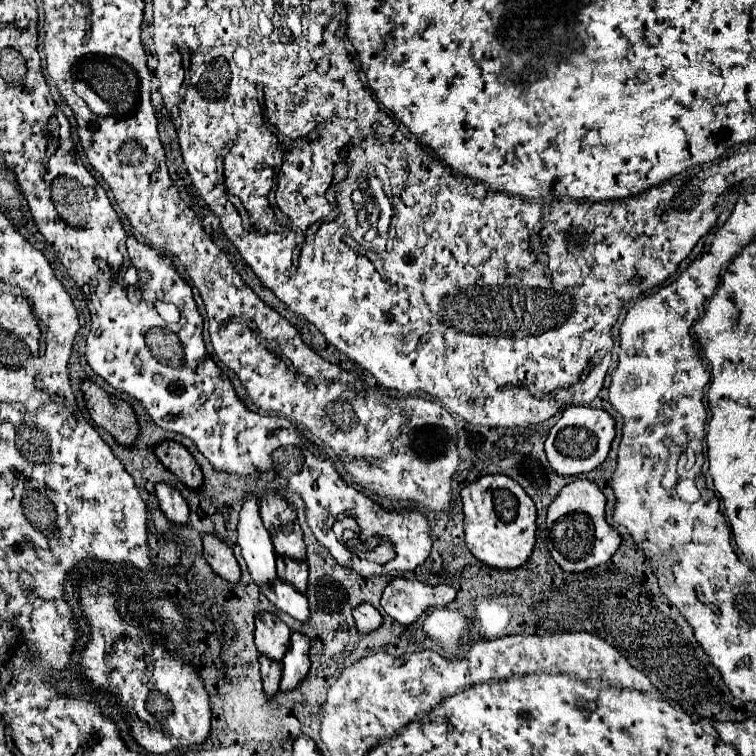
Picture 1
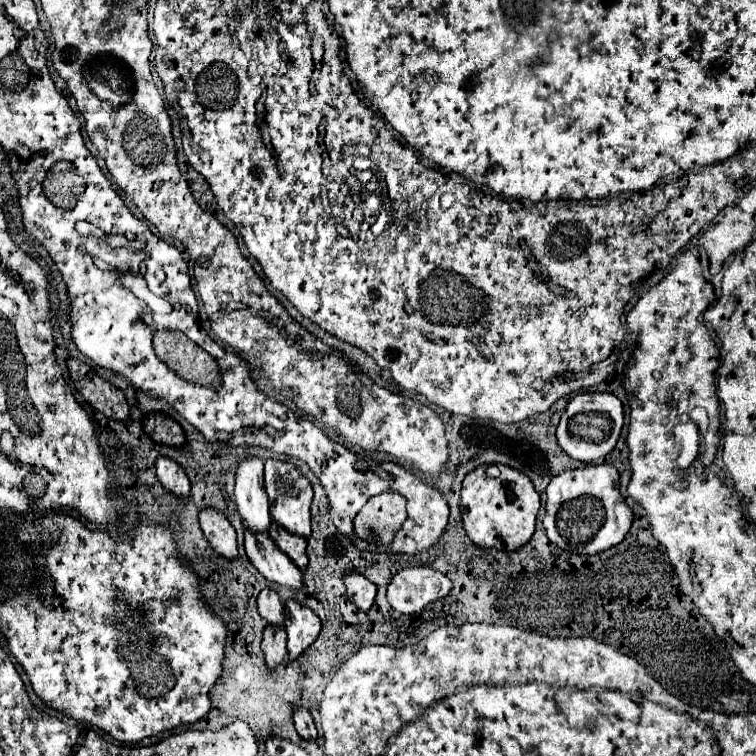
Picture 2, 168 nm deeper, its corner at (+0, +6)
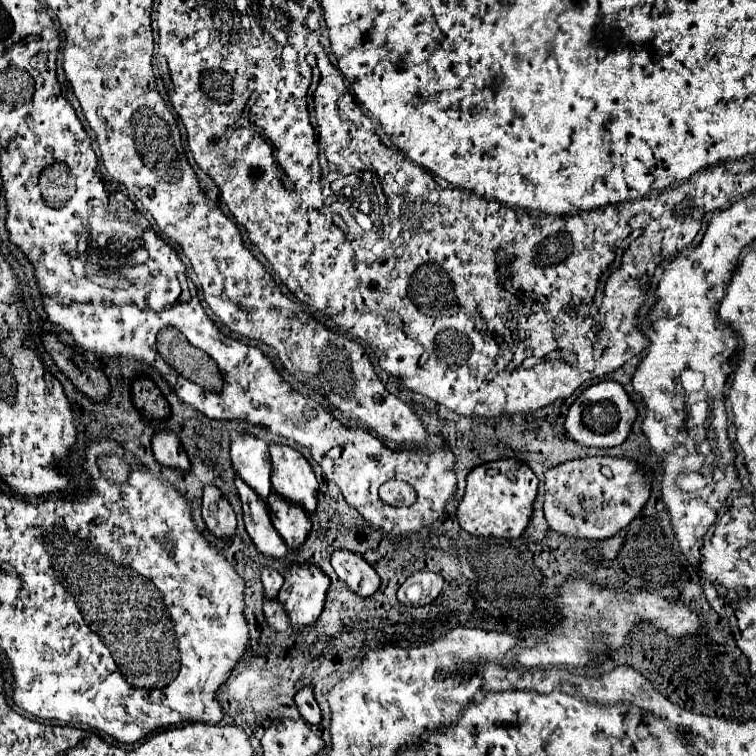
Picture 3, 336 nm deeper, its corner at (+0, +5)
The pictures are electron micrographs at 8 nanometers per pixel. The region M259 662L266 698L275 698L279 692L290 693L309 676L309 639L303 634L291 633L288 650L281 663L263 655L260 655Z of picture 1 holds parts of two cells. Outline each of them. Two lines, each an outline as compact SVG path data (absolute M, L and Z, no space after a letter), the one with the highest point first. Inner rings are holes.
M291 633L288 650L282 659L280 691L290 693L296 690L309 676L311 658L309 658L309 639L300 633Z
M260 655L259 662L264 695L268 699L275 698L280 691L282 664L263 655Z

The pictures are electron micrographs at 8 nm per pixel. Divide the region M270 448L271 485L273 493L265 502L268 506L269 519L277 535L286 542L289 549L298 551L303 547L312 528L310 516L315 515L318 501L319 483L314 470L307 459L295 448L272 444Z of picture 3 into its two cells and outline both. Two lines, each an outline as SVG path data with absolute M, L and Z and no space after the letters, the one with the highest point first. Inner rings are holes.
M272 444L269 447L273 493L277 494L282 501L287 502L289 505L297 506L306 517L315 515L319 483L308 460L296 448L292 449L282 444Z
M271 493L265 502L268 506L269 519L272 520L277 535L280 535L289 549L298 551L303 547L311 531L311 518L306 517L297 506L291 506L282 501L275 493Z

